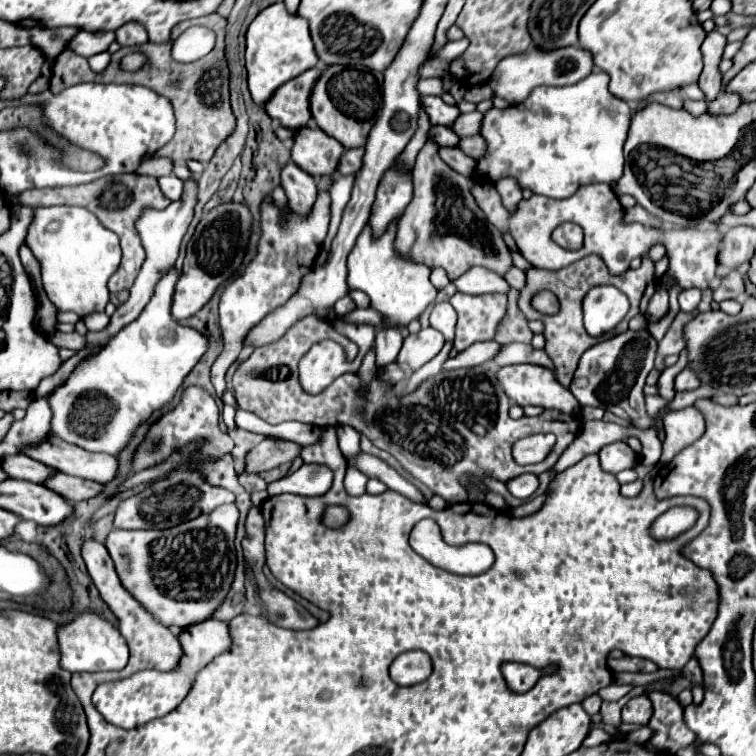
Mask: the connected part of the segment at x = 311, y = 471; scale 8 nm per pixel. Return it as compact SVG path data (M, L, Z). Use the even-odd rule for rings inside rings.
M304 463L292 475L286 475L274 483L268 483L266 491L270 497L282 493L294 493L304 497L324 495L333 482L333 472L326 465L308 465Z

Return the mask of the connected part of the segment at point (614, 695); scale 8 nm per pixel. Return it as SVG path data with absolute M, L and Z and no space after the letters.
M612 683L612 685L608 685L604 691L600 691L598 695L602 697L602 701L618 701L618 699L624 697L630 689L632 689L630 685L616 685L616 683Z

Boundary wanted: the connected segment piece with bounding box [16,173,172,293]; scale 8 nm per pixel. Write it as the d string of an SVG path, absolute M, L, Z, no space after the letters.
M128 173L128 175L106 175L100 177L92 183L86 185L76 185L76 187L58 187L58 189L28 189L16 195L16 205L20 207L50 207L50 205L78 205L94 213L100 221L104 221L104 227L114 231L120 237L120 247L122 247L122 261L116 273L108 281L110 293L118 293L122 289L130 289L134 285L134 279L140 271L142 261L146 259L144 247L140 243L140 237L134 229L134 221L138 219L140 211L150 205L150 207L168 207L172 201L162 193L158 179L152 175L138 175L138 173Z

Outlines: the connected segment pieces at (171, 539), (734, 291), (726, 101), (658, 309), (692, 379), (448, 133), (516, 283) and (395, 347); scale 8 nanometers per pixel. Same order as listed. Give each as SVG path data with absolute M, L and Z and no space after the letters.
M224 505L224 507L218 507L216 511L212 511L212 515L200 515L198 519L180 523L178 527L164 529L164 531L114 529L106 537L106 549L114 561L116 573L120 577L120 583L124 585L124 589L164 627L176 625L180 629L186 629L196 623L208 621L214 615L214 611L226 601L226 595L234 581L234 571L236 571L234 537L236 537L238 519L240 519L238 507Z
M730 271L720 285L714 289L714 301L724 301L724 299L738 299L744 293L744 279L738 271Z
M720 93L712 103L710 103L710 107L708 107L708 111L710 113L732 113L732 111L736 111L738 107L742 105L742 99L740 99L740 95L738 93Z
M662 284L657 287L657 290L651 298L646 313L648 321L654 322L655 319L659 319L664 315L664 311L667 311L669 307L669 294L668 289L665 289Z
M688 367L676 377L676 385L674 385L676 393L680 393L680 391L694 391L698 387L700 387L700 381L696 379L696 375L692 375L692 371L688 371Z
M432 127L428 135L432 135L432 139L436 139L442 147L458 147L460 143L460 137L450 127Z
M512 267L512 271L508 271L508 275L504 275L506 277L506 281L514 287L514 289L524 289L526 285L526 275L524 275L524 271L520 271L520 269L516 269L516 267Z
M398 329L392 331L376 331L376 369L384 369L394 363L400 351L402 335Z

